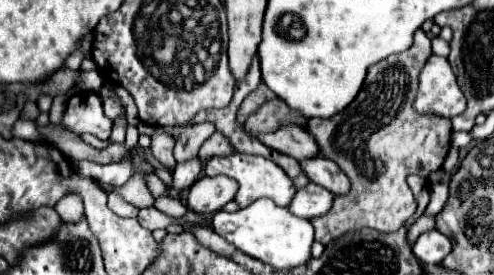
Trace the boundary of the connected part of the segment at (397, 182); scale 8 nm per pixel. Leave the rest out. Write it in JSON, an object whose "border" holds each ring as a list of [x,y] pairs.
{"border":[[[418,29],[414,33],[414,45],[408,51],[386,57],[384,61],[380,61],[368,69],[368,75],[364,79],[364,85],[362,85],[358,97],[342,113],[336,113],[330,119],[314,117],[308,121],[306,129],[320,145],[320,153],[326,159],[332,159],[348,175],[348,179],[352,183],[352,189],[348,195],[334,199],[332,211],[328,211],[328,215],[322,215],[320,219],[312,219],[312,225],[316,229],[316,241],[330,243],[332,239],[338,239],[340,235],[344,235],[348,231],[358,231],[364,227],[378,229],[382,233],[398,231],[414,215],[416,201],[406,183],[406,177],[410,173],[426,177],[432,171],[438,171],[450,149],[450,133],[452,133],[450,119],[444,119],[438,115],[420,115],[412,107],[412,103],[416,99],[416,91],[418,91],[418,75],[430,55],[432,55],[430,39],[426,37],[426,33],[422,29]]]}

